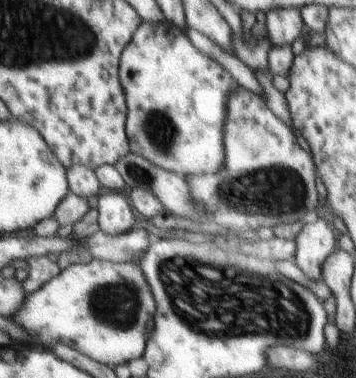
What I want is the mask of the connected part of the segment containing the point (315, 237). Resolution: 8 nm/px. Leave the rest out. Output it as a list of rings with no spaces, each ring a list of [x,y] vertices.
[[[319,217],[314,223],[304,224],[294,241],[294,263],[311,279],[322,280],[323,262],[335,251],[335,233]]]

